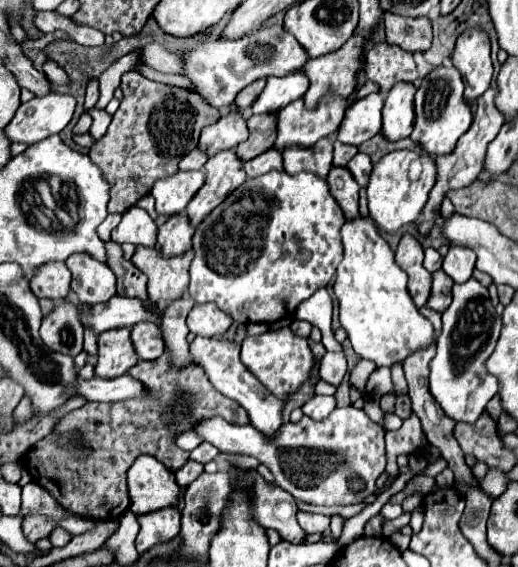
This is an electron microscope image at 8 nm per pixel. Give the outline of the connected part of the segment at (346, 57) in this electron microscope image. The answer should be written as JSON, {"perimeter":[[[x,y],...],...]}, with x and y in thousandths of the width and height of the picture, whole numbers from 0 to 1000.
{"perimeter":[[[681,63],[654,88],[600,102],[589,113],[589,134],[597,138],[597,159],[589,162],[589,190],[608,194],[627,166],[674,169],[689,148],[689,127],[701,109],[701,71]]]}

